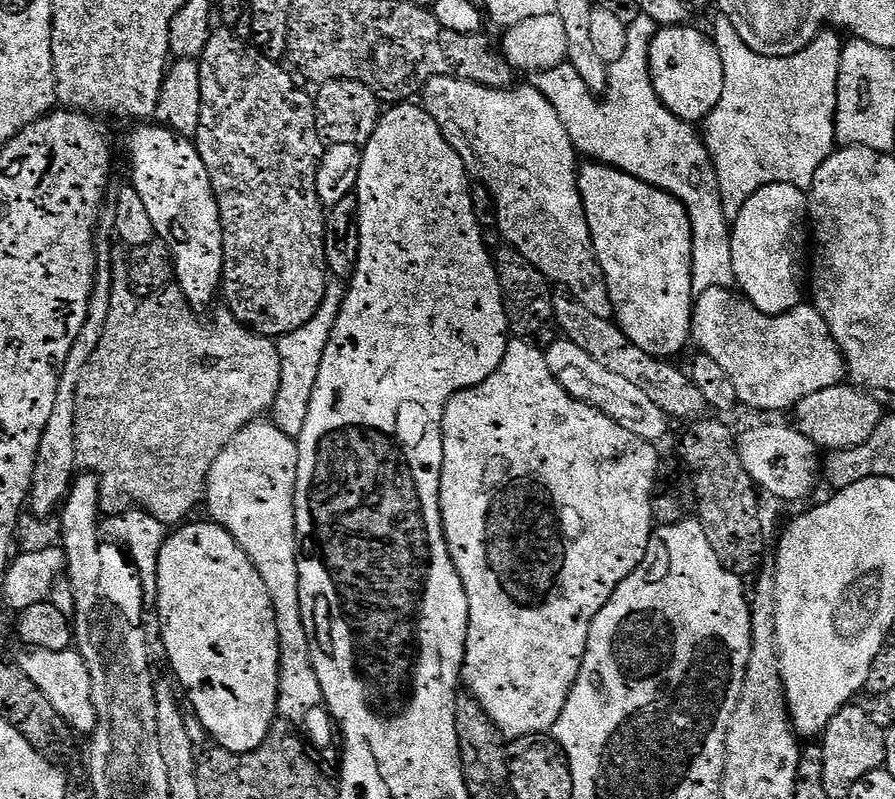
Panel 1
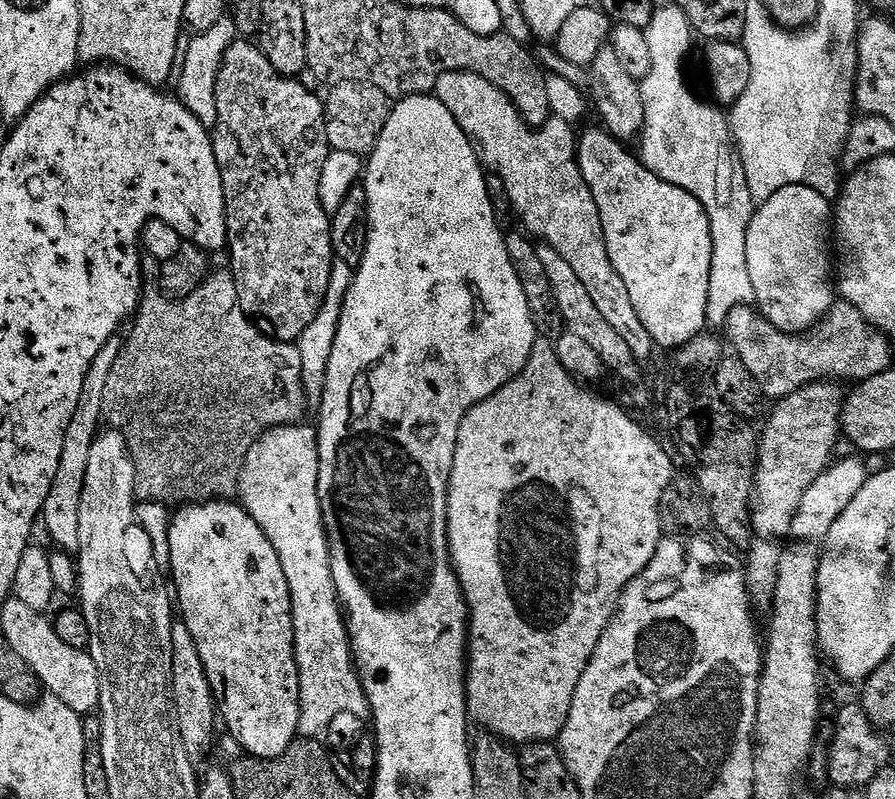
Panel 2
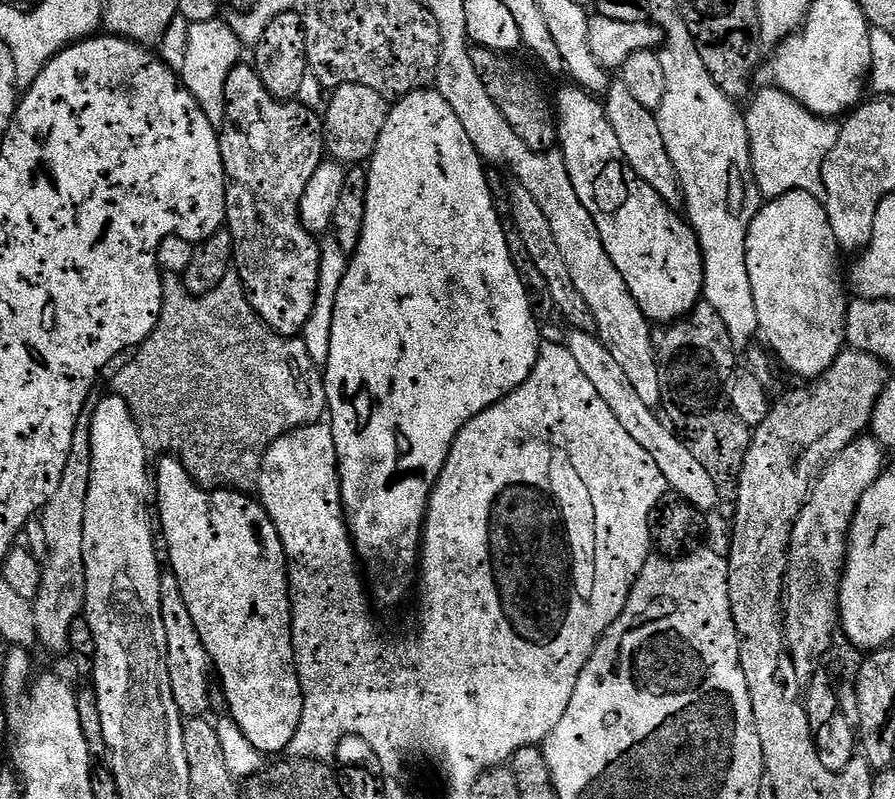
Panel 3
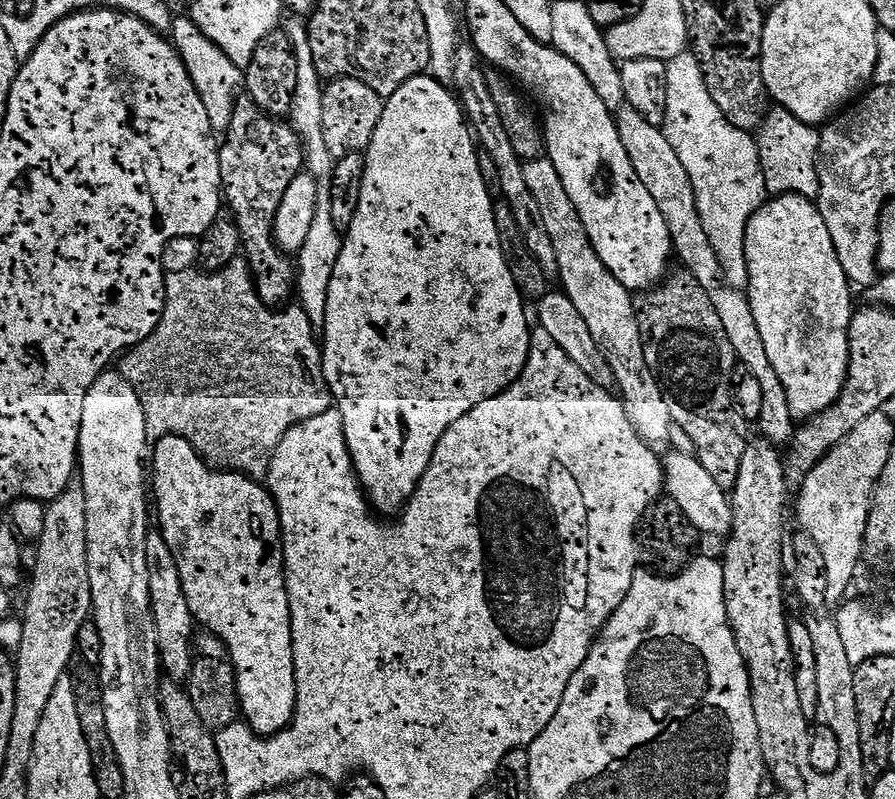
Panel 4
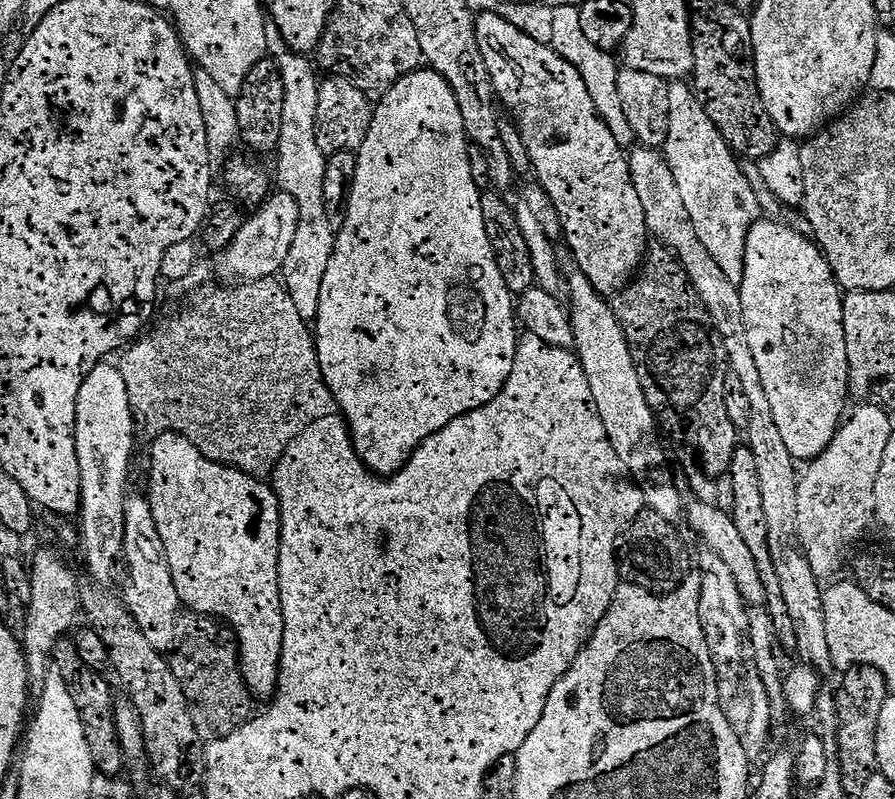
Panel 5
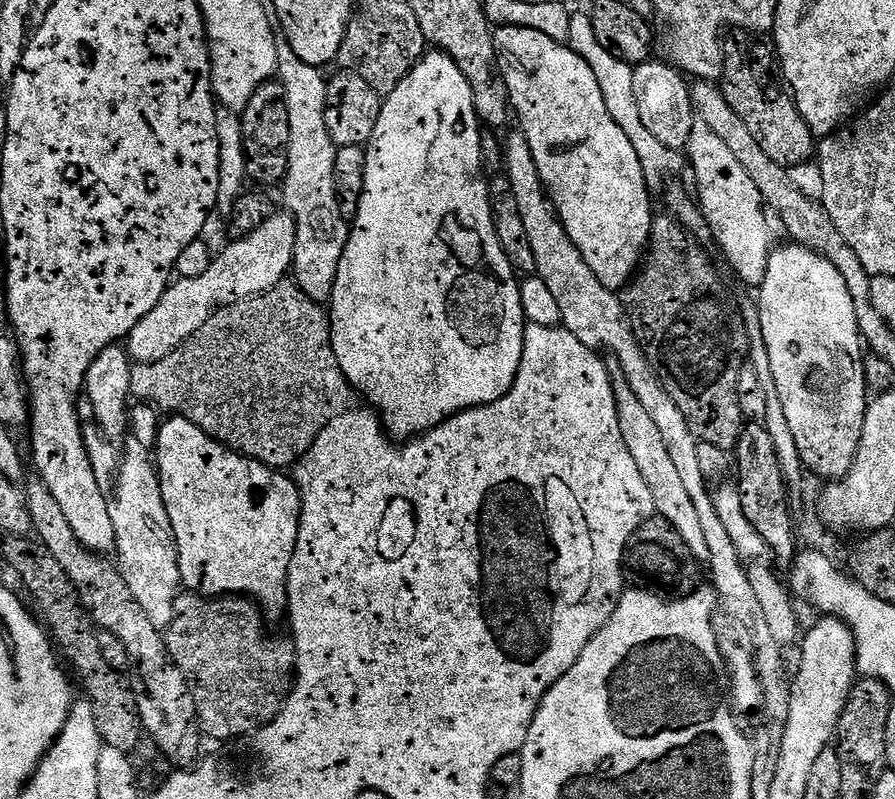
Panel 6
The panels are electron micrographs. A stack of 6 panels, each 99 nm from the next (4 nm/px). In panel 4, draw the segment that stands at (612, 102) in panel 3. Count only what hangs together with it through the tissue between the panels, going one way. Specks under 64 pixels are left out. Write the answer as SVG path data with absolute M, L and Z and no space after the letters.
M625 106L615 113L615 117L622 146L626 146L626 154L630 154L630 162L642 186L650 190L650 198L654 198L658 210L662 212L662 218L666 220L675 259L681 260L684 263L681 264L683 271L691 274L698 282L698 286L706 290L718 318L722 318L722 330L726 330L726 338L730 338L734 350L744 352L744 356L748 356L748 363L743 367L746 369L749 364L756 364L756 372L764 372L760 364L764 364L766 350L762 346L762 336L758 334L758 324L754 322L750 302L747 295L732 289L725 281L718 256L714 254L714 248L710 246L710 238L706 238L706 230L700 221L692 179L686 174L686 166L678 162L678 154L674 154L663 131L657 125L648 122L636 110Z

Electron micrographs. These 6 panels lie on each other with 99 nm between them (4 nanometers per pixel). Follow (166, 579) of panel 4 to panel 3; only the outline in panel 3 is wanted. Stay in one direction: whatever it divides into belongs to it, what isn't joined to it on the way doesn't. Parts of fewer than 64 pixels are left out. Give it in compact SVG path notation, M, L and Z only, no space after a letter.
M170 570L165 571L160 577L160 617L162 618L162 626L166 626L166 666L168 667L168 673L170 674L170 690L174 694L174 702L178 706L181 717L203 717L205 715L204 711L206 711L208 708L208 672L210 676L210 661L208 659L208 651L206 650L206 646L202 646L202 638L194 626L194 618L190 618L190 610L186 610L186 602L182 598L182 590L178 586L178 578Z

